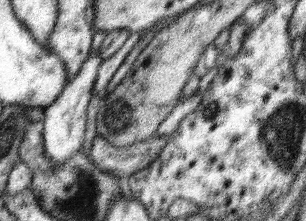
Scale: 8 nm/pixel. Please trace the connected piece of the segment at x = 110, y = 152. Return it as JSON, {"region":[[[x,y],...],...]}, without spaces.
{"region":[[[98,134],[94,137],[89,158],[103,171],[125,179],[136,171],[145,169],[162,153],[159,139],[145,139],[134,146],[119,148],[109,144]]]}

